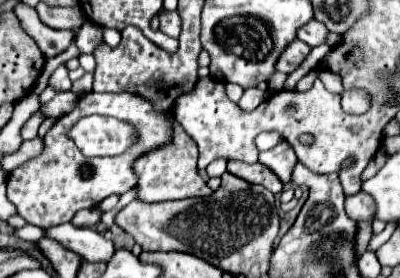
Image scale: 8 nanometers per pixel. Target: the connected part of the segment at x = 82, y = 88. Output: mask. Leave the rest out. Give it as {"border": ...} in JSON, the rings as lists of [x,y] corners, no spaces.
{"border":[[[86,72],[86,74],[84,74],[80,80],[76,80],[76,82],[72,84],[72,90],[74,90],[78,96],[88,94],[88,92],[92,90],[92,80],[94,80],[94,74]]]}

